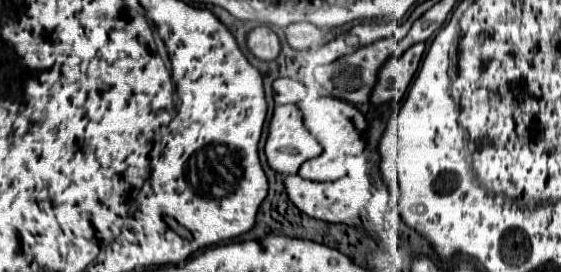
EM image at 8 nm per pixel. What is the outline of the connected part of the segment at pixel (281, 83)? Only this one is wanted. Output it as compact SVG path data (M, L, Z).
M288 77L274 79L272 89L276 93L274 101L278 105L280 103L296 103L296 101L304 99L304 95L306 95L306 87L300 81L294 81L294 79L288 79Z

